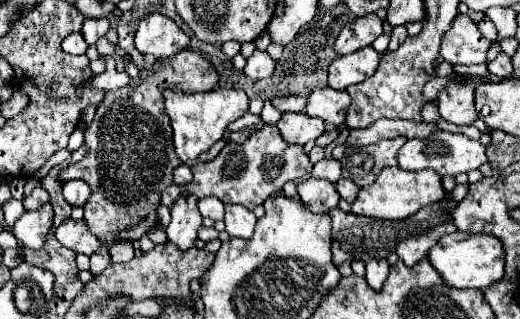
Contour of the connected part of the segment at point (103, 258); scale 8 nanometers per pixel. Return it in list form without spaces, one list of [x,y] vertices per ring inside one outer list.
[[[105,246],[99,250],[99,254],[91,256],[91,274],[99,276],[101,270],[105,270],[105,266],[109,266],[109,252],[105,250]]]

